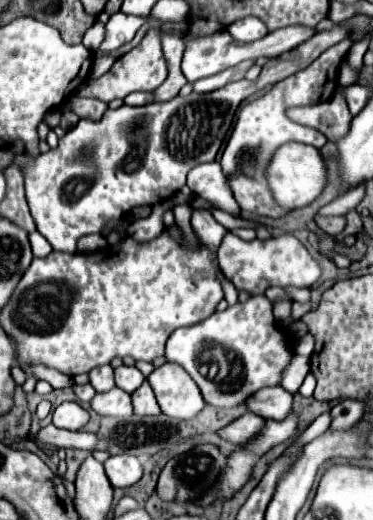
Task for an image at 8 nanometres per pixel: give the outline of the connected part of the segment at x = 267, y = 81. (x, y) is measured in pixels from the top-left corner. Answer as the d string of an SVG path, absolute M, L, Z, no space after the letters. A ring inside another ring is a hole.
M336 24L330 32L320 32L314 34L310 40L302 42L290 52L284 52L278 58L272 58L268 64L264 64L260 76L254 82L248 80L238 80L232 84L226 84L220 90L208 92L208 94L198 94L192 92L188 96L176 96L168 102L152 102L146 106L120 106L118 110L106 110L104 116L94 122L90 118L82 118L72 130L66 132L64 138L60 138L58 148L40 154L38 158L28 158L28 156L16 156L16 164L22 166L24 178L26 178L26 200L32 212L32 218L36 222L38 232L52 244L54 250L60 252L76 252L76 242L80 236L86 234L98 234L110 220L120 220L124 218L132 208L144 206L144 204L158 204L174 196L184 184L186 184L186 174L202 164L202 162L212 162L226 138L226 132L232 126L234 112L240 106L242 100L248 96L260 92L266 86L272 86L298 70L306 68L312 64L326 48L332 44L338 44L338 40L348 38L348 30Z

